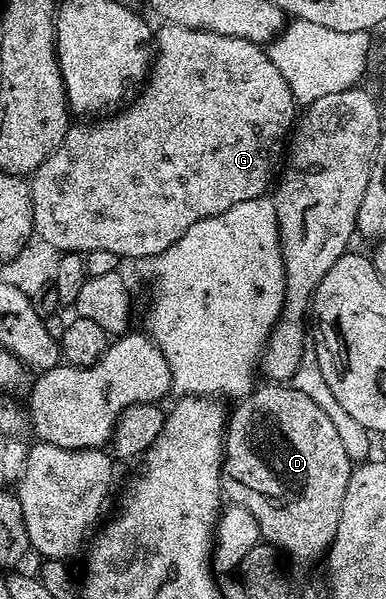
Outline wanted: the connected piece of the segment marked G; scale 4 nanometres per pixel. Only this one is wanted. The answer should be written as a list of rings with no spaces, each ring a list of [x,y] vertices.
[[[163,22],[160,25],[153,36],[153,63],[138,95],[126,106],[102,118],[72,123],[59,149],[30,177],[35,232],[38,239],[49,242],[54,248],[58,248],[60,253],[86,254],[93,250],[107,250],[120,258],[128,256],[131,260],[146,261],[147,257],[161,254],[170,244],[177,242],[177,238],[181,238],[181,234],[185,234],[185,230],[193,226],[193,222],[201,218],[209,218],[213,214],[221,214],[237,202],[249,202],[249,198],[264,195],[276,179],[277,169],[285,156],[285,145],[292,135],[293,125],[297,120],[297,111],[295,112],[297,101],[291,92],[289,82],[285,82],[281,70],[273,66],[270,55],[260,45],[249,42],[245,38],[233,38],[204,28],[190,28],[180,24]]]

